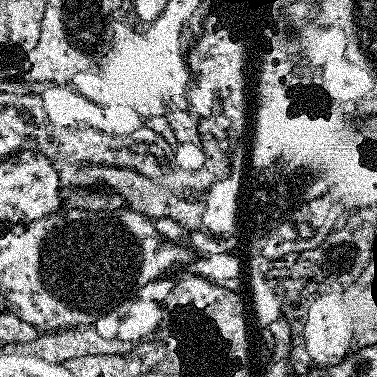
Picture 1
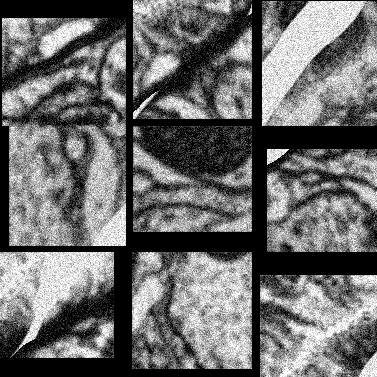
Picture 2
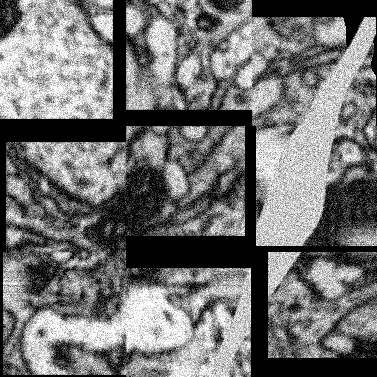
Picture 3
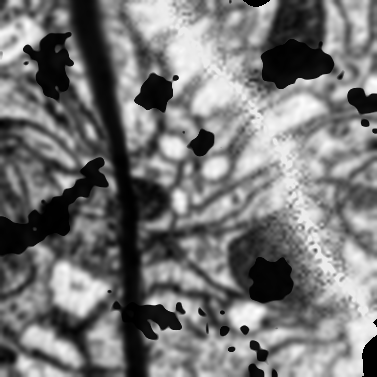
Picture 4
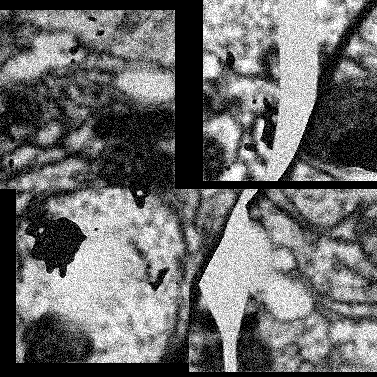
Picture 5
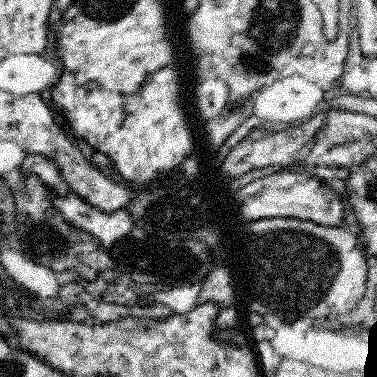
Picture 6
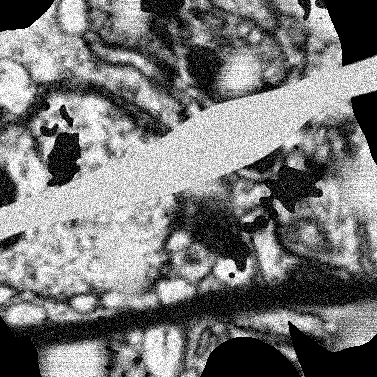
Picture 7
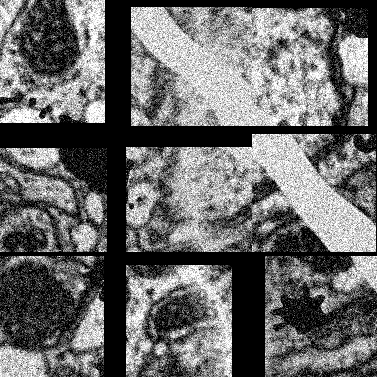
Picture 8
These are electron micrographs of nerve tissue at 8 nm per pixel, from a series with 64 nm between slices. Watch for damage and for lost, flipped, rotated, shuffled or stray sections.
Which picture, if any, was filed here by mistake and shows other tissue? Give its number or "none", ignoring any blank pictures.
none

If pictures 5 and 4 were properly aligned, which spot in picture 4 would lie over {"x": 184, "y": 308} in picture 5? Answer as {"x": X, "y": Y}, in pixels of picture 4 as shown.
{"x": 151, "y": 50}

